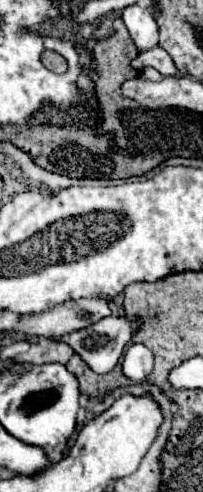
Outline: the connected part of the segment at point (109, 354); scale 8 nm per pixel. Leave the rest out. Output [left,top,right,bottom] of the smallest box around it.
[64,314,138,374]

